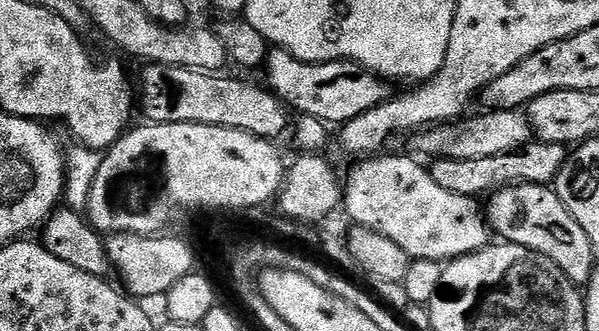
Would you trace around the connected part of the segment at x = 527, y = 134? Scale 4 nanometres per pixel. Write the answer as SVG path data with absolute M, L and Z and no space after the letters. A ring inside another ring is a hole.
M497 108L485 111L485 116L476 116L463 122L445 122L429 127L411 137L412 144L421 152L421 157L447 158L450 160L473 160L494 158L498 154L517 152L533 139L532 122L523 111L515 108ZM464 123L465 124L460 124ZM424 155L424 156L423 156Z

